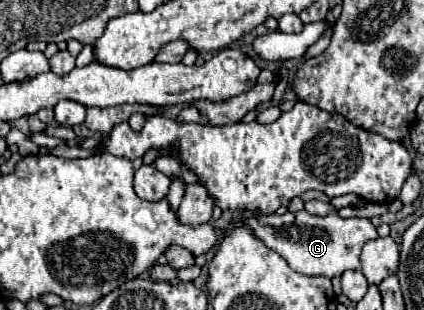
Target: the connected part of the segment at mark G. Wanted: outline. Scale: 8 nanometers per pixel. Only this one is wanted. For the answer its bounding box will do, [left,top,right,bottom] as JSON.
[248,210,378,278]

